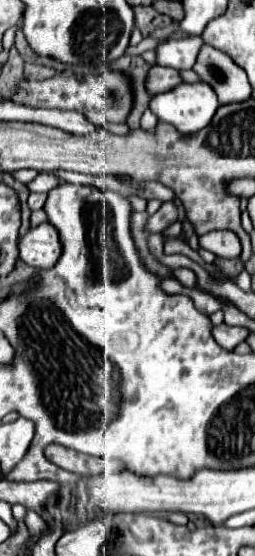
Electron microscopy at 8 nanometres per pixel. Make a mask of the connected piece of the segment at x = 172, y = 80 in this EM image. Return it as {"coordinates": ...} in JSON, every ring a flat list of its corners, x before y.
{"coordinates":[[152,66,146,86,148,86,148,92,154,96,154,94,162,94,176,88,180,82,182,82,180,70,166,68,166,66]]}

